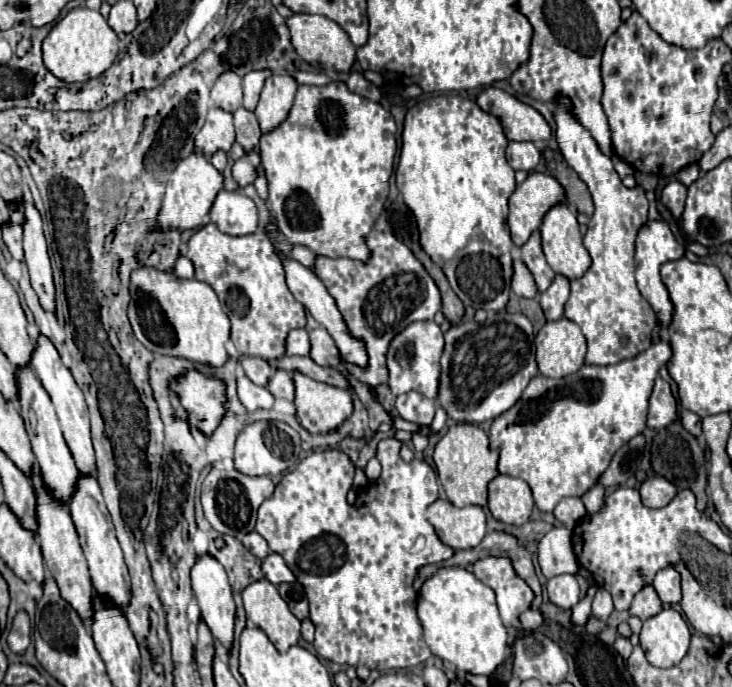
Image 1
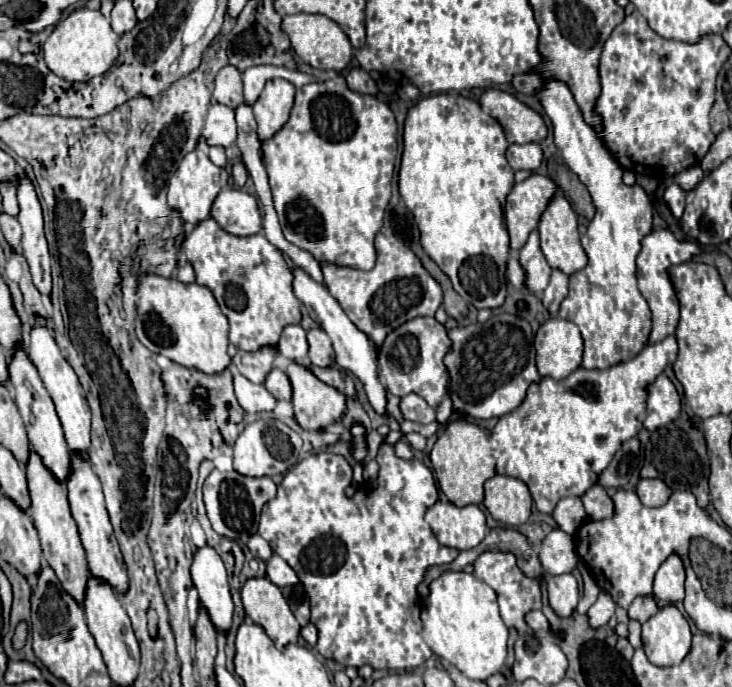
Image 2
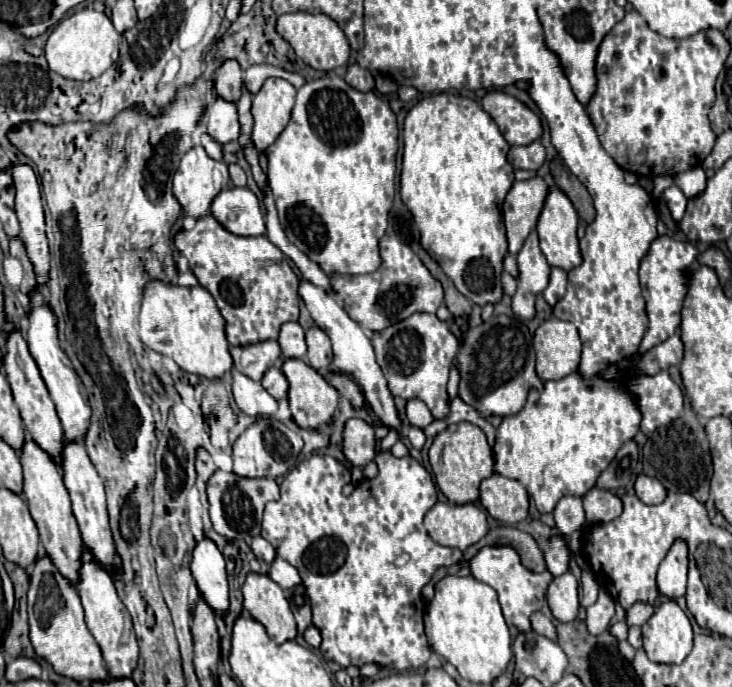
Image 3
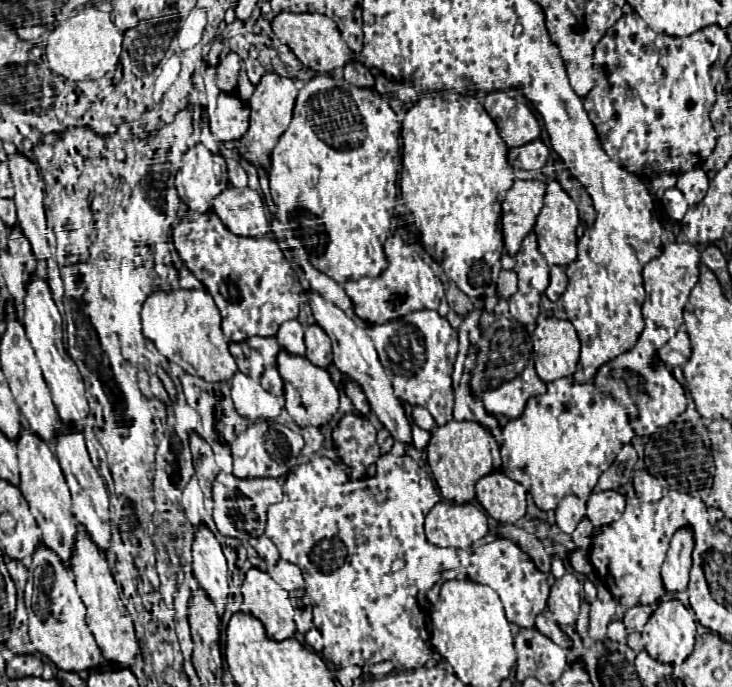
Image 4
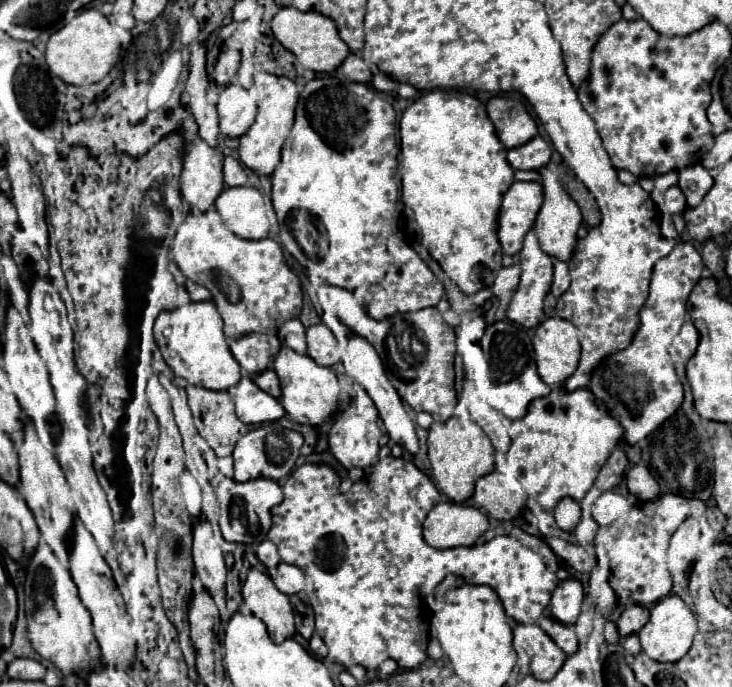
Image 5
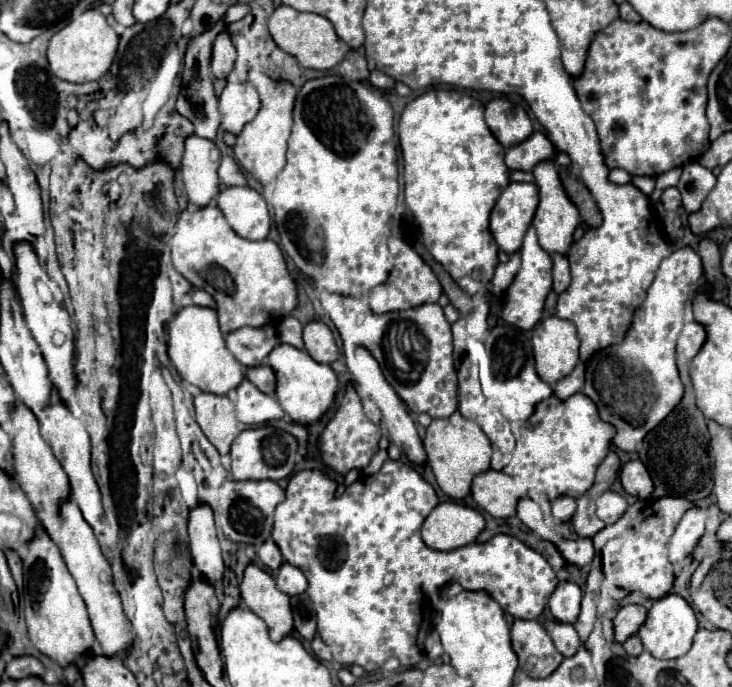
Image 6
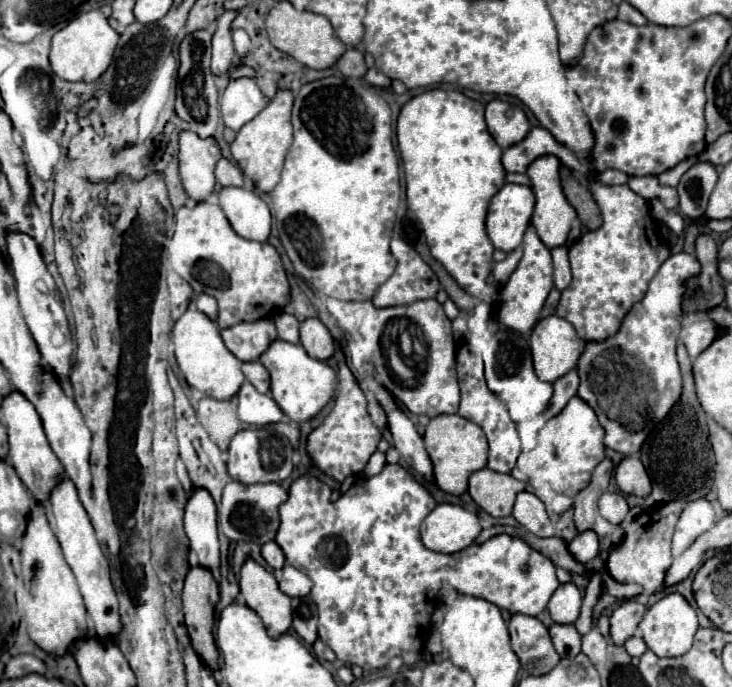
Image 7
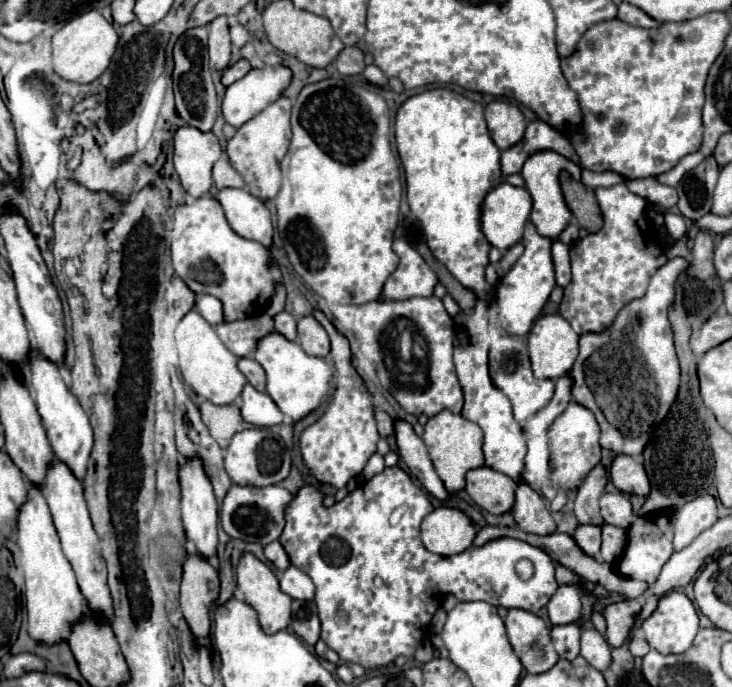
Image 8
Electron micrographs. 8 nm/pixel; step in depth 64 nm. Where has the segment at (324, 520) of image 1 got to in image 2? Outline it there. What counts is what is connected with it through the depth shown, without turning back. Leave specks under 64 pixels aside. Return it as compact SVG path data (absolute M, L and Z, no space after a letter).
M382 444L376 456L378 464L380 464L380 476L374 482L366 482L364 486L360 486L354 496L346 496L345 489L352 484L353 470L349 463L342 457L336 454L328 454L328 452L320 452L320 454L312 454L308 458L304 458L302 462L298 462L292 470L288 470L284 474L284 480L278 486L278 496L270 502L266 502L264 510L262 510L262 518L260 518L260 528L258 534L272 546L272 550L282 556L298 574L300 582L304 584L307 596L310 600L310 608L312 608L312 624L318 628L318 644L316 650L330 660L336 660L344 666L362 666L362 664L370 664L376 670L408 670L408 668L418 668L422 666L430 656L432 650L428 648L428 644L422 640L422 620L420 620L420 610L422 610L422 602L418 596L418 584L424 580L426 570L430 566L436 564L450 564L456 556L458 550L456 548L448 548L442 546L436 536L432 534L430 526L424 522L424 514L426 510L438 500L438 488L434 482L434 474L416 458L412 460L402 460L396 458L394 448L390 444Z

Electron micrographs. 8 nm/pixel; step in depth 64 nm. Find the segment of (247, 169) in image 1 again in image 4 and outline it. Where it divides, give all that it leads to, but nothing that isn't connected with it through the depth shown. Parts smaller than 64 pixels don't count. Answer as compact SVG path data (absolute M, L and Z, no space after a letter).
M228 160L226 162L226 170L228 170L228 182L234 186L234 188L246 188L248 186L248 176L244 172L244 168L236 162L236 160Z

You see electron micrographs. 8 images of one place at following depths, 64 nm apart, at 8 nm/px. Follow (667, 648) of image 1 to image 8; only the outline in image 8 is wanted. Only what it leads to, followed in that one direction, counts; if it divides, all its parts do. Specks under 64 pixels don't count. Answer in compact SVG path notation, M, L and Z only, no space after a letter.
M668 592L656 612L642 624L644 636L652 648L662 654L680 654L694 642L698 626L698 612L692 600L682 592Z

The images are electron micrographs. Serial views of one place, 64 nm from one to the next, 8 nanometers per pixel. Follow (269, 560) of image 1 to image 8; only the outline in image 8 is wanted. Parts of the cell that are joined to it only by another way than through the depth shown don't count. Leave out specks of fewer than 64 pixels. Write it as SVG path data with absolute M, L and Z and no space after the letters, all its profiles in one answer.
M296 566L280 574L280 590L294 600L314 600L314 582Z

